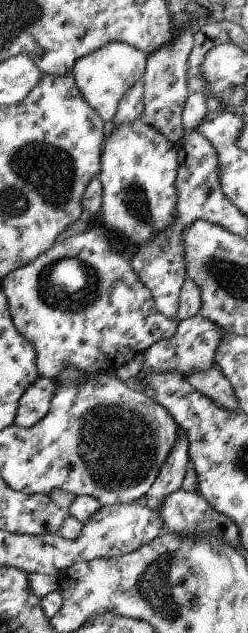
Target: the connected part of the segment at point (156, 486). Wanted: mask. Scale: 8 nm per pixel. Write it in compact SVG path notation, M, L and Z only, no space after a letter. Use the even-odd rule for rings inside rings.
M179 430L176 446L173 447L167 462L161 467L156 482L152 484L151 490L146 495L149 508L159 512L159 508L165 506L168 496L183 488L190 463L188 436Z

